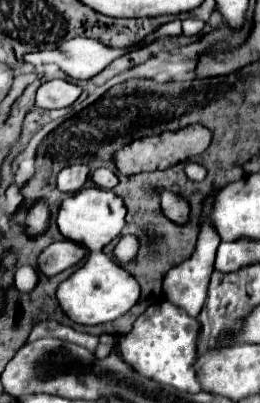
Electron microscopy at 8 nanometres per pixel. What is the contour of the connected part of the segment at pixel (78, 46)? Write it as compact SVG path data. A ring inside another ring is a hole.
M74 37L54 51L34 53L36 65L56 63L72 79L90 79L108 67L114 59L122 57L126 49L104 45L100 39Z

